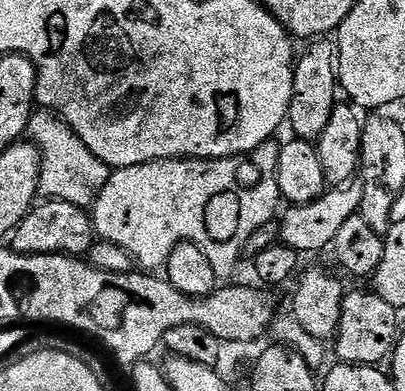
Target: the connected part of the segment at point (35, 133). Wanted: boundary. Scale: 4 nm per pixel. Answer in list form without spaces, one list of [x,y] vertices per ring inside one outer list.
[[[35,110],[30,117],[30,124],[26,126],[26,135],[39,151],[42,162],[39,169],[39,192],[47,200],[59,199],[77,207],[89,208],[110,179],[111,167],[100,161],[100,157],[96,157],[96,153],[92,153],[92,149],[88,149],[88,145],[84,145],[84,141],[80,141],[73,129],[53,111]]]

